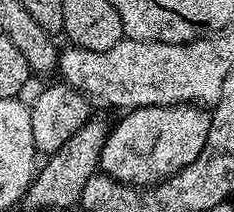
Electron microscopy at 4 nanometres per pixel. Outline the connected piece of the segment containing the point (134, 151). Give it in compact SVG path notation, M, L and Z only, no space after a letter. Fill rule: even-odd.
M196 104L134 108L122 116L105 140L100 171L124 184L152 186L171 178L183 166L191 166L207 142L210 113Z

